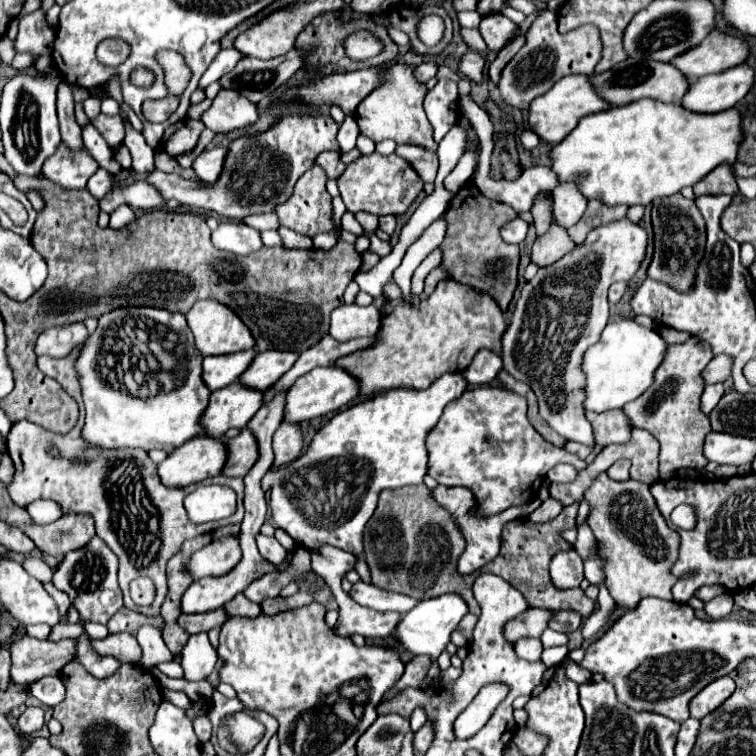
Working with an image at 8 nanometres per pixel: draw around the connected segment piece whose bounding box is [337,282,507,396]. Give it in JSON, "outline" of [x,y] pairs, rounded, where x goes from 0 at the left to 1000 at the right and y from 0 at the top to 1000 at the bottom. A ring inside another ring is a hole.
{"outline":[[[583,373],[575,386],[557,399],[557,407],[530,399],[509,418],[499,455],[483,466],[448,474],[446,484],[472,497],[475,521],[488,524],[515,513],[567,513],[591,492],[610,492],[620,484],[631,463],[647,460],[660,468],[663,439],[668,437],[665,413],[647,392],[604,373]]]}

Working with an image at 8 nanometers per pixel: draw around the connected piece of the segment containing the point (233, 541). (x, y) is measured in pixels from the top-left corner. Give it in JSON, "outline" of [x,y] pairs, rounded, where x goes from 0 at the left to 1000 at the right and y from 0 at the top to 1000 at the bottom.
{"outline":[[[300,709],[292,714],[282,714],[271,725],[261,728],[245,746],[247,759],[255,767],[266,767],[271,762],[295,762],[306,751],[311,751],[319,741],[319,725],[313,709]]]}

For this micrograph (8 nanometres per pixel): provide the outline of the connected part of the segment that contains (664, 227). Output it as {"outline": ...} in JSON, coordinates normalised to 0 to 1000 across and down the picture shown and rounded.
{"outline":[[[890,257],[885,262],[869,262],[864,267],[861,291],[866,310],[866,333],[864,347],[856,354],[856,365],[893,381],[896,386],[911,386],[919,378],[922,352],[933,333],[933,291],[927,288],[927,280],[917,265],[909,265],[901,257]]]}

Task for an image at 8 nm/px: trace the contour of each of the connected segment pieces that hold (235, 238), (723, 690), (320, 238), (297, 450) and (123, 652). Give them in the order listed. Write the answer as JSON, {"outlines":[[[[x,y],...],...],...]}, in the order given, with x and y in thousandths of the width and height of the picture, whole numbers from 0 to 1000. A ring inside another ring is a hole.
{"outlines":[[[[292,294],[290,302],[279,310],[279,320],[287,331],[308,333],[308,336],[329,336],[345,328],[343,304],[324,299],[321,294]]],[[[967,894],[943,899],[943,905],[933,907],[933,910],[911,929],[914,950],[927,952],[927,950],[935,947],[938,942],[943,942],[951,931],[956,931],[956,929],[967,921],[970,913],[972,913],[972,902],[970,902]]],[[[433,307],[433,310],[417,310],[414,312],[414,323],[417,323],[417,328],[422,328],[422,331],[438,331],[443,323],[446,323],[446,312],[438,307]]],[[[372,561],[361,577],[361,616],[388,611],[401,598],[401,574],[393,561]]],[[[144,839],[139,847],[123,847],[128,862],[139,868],[149,868],[157,876],[184,876],[187,873],[187,854],[179,841],[165,839]]]]}

